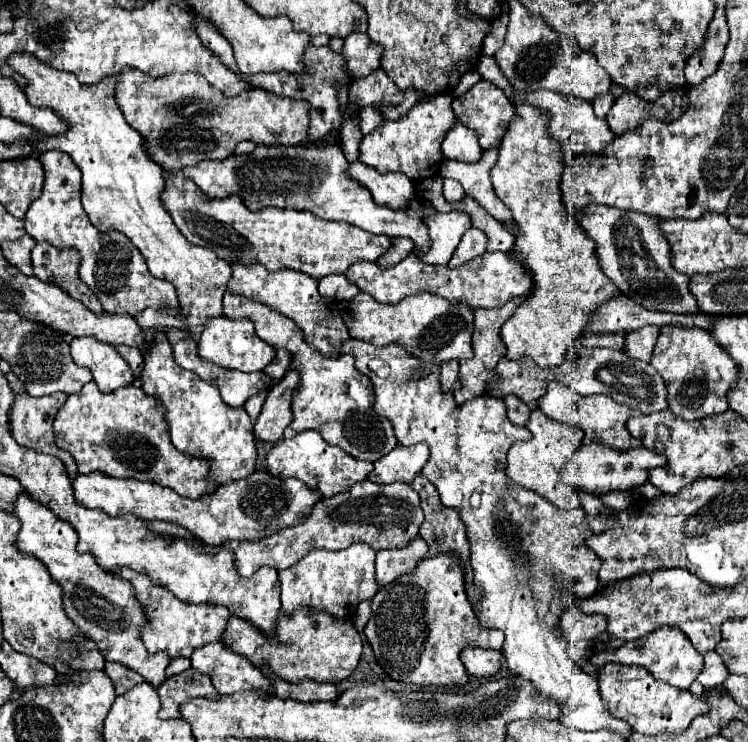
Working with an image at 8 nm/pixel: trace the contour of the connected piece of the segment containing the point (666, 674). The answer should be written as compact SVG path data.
M664 626L660 630L654 630L650 634L646 634L644 638L638 638L636 642L626 642L622 648L618 650L610 650L610 652L600 652L594 654L590 660L594 666L604 666L610 662L616 664L628 664L628 666L644 666L654 678L664 680L676 688L690 688L690 684L696 680L696 676L702 670L702 656L694 650L694 646L688 642L688 636L682 630Z

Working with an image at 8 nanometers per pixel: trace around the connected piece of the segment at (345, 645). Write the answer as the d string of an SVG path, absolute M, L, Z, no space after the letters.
M296 610L292 616L280 612L276 638L264 638L256 626L248 626L242 618L230 618L222 642L256 666L268 662L272 672L286 682L310 678L316 682L338 684L354 672L362 654L362 640L350 618L334 620L330 614L312 614L312 610Z

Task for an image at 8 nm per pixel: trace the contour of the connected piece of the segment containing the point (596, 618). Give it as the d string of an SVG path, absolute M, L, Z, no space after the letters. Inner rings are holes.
M572 606L562 614L558 628L570 644L578 640L594 640L606 630L606 618L600 614L584 614L576 606Z

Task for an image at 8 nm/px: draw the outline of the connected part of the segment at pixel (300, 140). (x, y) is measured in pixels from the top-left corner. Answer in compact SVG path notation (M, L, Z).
M124 70L118 74L116 98L126 122L142 134L148 156L164 170L180 170L202 160L224 160L242 140L264 146L312 144L308 140L308 102L288 100L260 88L228 98L194 72L152 78L140 70Z

